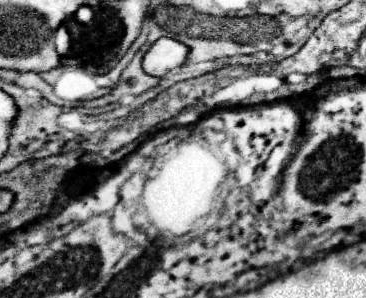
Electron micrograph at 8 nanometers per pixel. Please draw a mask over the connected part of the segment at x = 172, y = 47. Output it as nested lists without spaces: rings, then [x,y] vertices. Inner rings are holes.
[[[159,38],[143,58],[143,70],[151,76],[163,76],[165,72],[183,66],[189,56],[189,48],[175,38]]]

